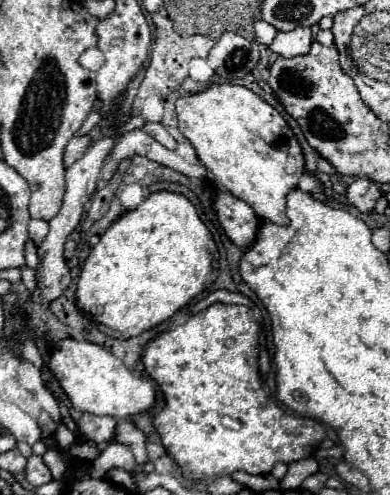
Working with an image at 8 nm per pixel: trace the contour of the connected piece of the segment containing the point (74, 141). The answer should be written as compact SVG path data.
M84 135L84 137L72 137L70 143L66 145L66 151L64 151L64 167L70 167L76 159L80 159L86 149L90 145L90 137Z

